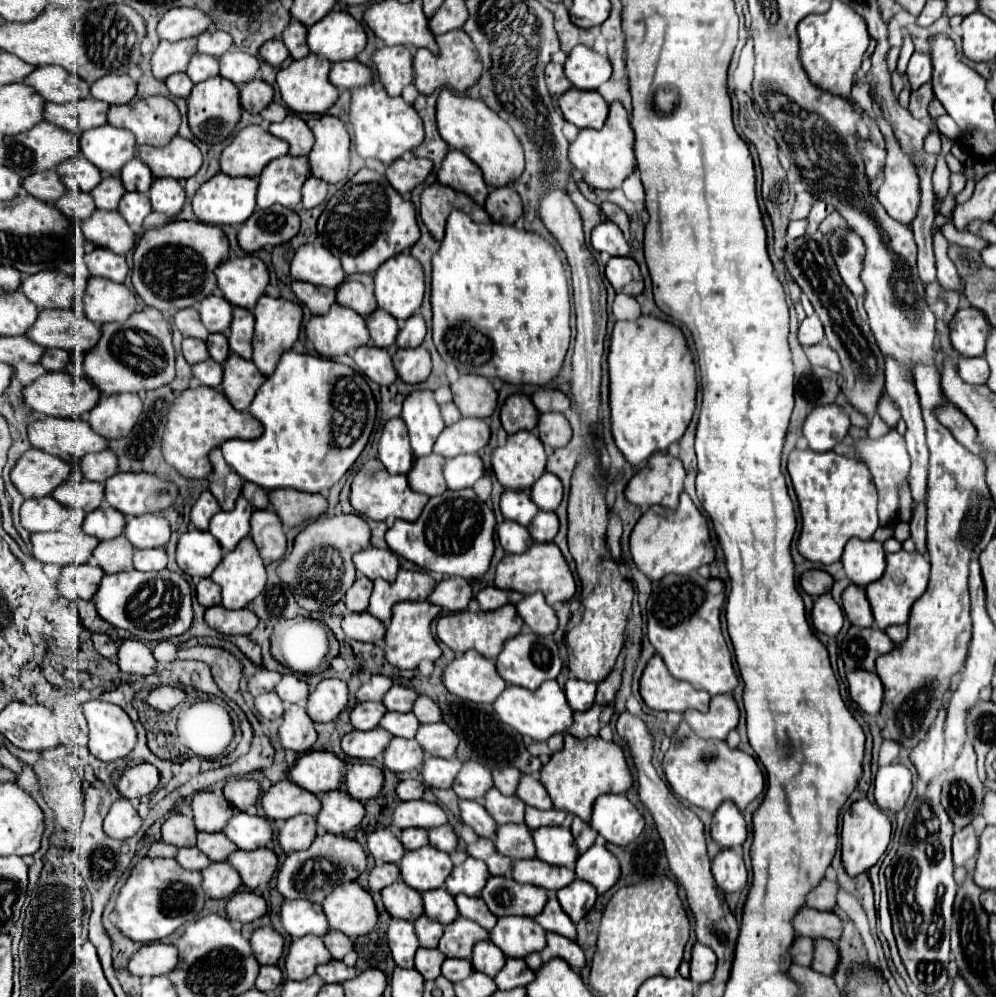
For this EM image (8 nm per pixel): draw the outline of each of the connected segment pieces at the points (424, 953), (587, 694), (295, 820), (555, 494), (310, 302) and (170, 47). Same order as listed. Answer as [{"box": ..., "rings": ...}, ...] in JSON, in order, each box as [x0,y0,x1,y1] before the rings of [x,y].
[{"box":[415,948,445,980],"rings":[[[419,948],[415,954],[415,970],[425,978],[425,980],[435,980],[441,974],[441,964],[445,956],[439,954],[435,948]]]},{"box":[565,678,597,712],"rings":[[[569,678],[565,684],[565,696],[573,712],[583,712],[593,706],[597,684],[591,682],[579,682],[575,678]]]},{"box":[279,816,317,854],"rings":[[[293,816],[279,830],[279,844],[285,854],[305,850],[317,836],[313,816]]]},{"box":[529,472,563,510],"rings":[[[543,472],[541,478],[531,486],[529,494],[531,494],[531,500],[541,510],[557,510],[561,498],[563,498],[563,484],[555,474]]]},{"box":[291,280,335,314],"rings":[[[295,280],[291,284],[291,290],[297,296],[297,300],[311,310],[311,314],[325,314],[329,310],[329,306],[335,302],[335,290],[333,288],[313,286],[313,284]]]},{"box":[151,38,195,80],"rings":[[[195,38],[179,40],[179,42],[165,42],[161,40],[157,50],[151,58],[151,72],[157,80],[165,80],[171,74],[185,72],[187,62],[195,54]]]}]

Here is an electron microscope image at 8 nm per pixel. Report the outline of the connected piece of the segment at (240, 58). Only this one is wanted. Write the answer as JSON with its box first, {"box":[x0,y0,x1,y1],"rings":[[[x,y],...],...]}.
{"box":[219,48,259,88],"rings":[[[231,48],[229,52],[223,54],[223,58],[219,58],[219,74],[227,80],[231,80],[233,84],[237,84],[239,88],[249,80],[255,78],[259,70],[259,60],[247,52],[235,50]]]}

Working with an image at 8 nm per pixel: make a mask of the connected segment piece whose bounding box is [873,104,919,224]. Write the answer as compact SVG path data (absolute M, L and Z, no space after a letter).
M873 104L873 110L877 112L877 124L887 140L885 182L881 184L877 198L891 218L911 224L911 218L915 218L915 210L919 206L919 178L895 140L893 128L883 120L877 104Z

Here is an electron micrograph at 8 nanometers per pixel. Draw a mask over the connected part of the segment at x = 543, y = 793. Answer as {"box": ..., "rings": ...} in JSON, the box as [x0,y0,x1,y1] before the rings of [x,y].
{"box":[515,774,553,810],"rings":[[[523,774],[519,778],[519,784],[517,784],[517,792],[515,792],[527,806],[533,806],[533,808],[539,808],[539,810],[549,810],[553,808],[553,802],[547,794],[547,790],[543,788],[543,784],[535,778],[535,776],[527,776]]]}

